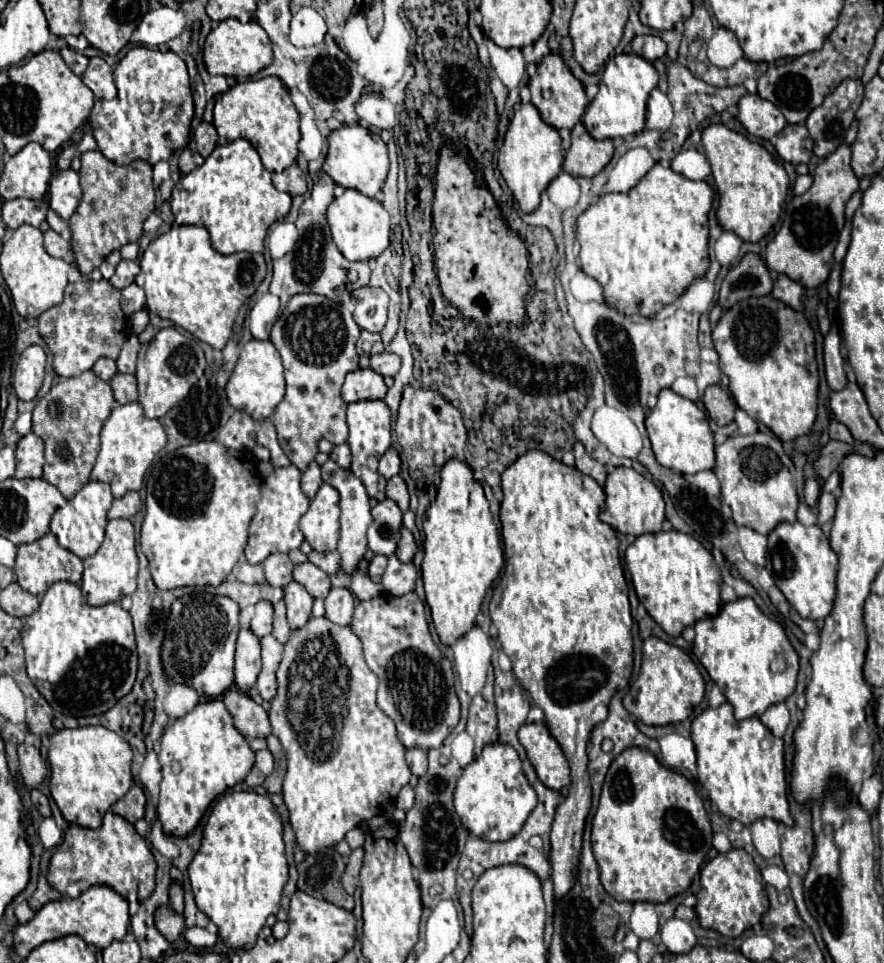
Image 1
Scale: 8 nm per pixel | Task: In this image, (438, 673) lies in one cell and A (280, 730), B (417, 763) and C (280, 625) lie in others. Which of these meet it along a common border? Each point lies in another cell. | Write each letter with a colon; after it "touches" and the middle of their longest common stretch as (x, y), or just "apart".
A: touches (377, 687)
B: touches (417, 747)
C: apart

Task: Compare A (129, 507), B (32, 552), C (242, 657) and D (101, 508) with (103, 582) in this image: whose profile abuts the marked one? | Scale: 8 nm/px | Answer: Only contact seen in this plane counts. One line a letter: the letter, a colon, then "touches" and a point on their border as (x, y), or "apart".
A: touches (120, 518)
B: touches (82, 571)
C: apart
D: touches (100, 543)

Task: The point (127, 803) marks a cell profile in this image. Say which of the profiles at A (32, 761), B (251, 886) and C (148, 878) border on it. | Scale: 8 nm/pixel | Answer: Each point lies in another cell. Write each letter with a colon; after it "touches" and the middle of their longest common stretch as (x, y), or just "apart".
A: apart
B: apart
C: touches (121, 816)

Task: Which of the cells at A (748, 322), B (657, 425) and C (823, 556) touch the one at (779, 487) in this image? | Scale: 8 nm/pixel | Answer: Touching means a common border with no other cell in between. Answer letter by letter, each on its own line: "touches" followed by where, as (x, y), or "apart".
A: touches (775, 435)
B: touches (714, 455)
C: touches (779, 524)

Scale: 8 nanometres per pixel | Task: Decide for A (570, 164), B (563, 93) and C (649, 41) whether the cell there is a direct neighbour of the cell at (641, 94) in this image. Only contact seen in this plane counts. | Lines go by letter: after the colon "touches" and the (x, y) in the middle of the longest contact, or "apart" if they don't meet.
A: touches (593, 136)
B: touches (584, 111)
C: touches (640, 55)

